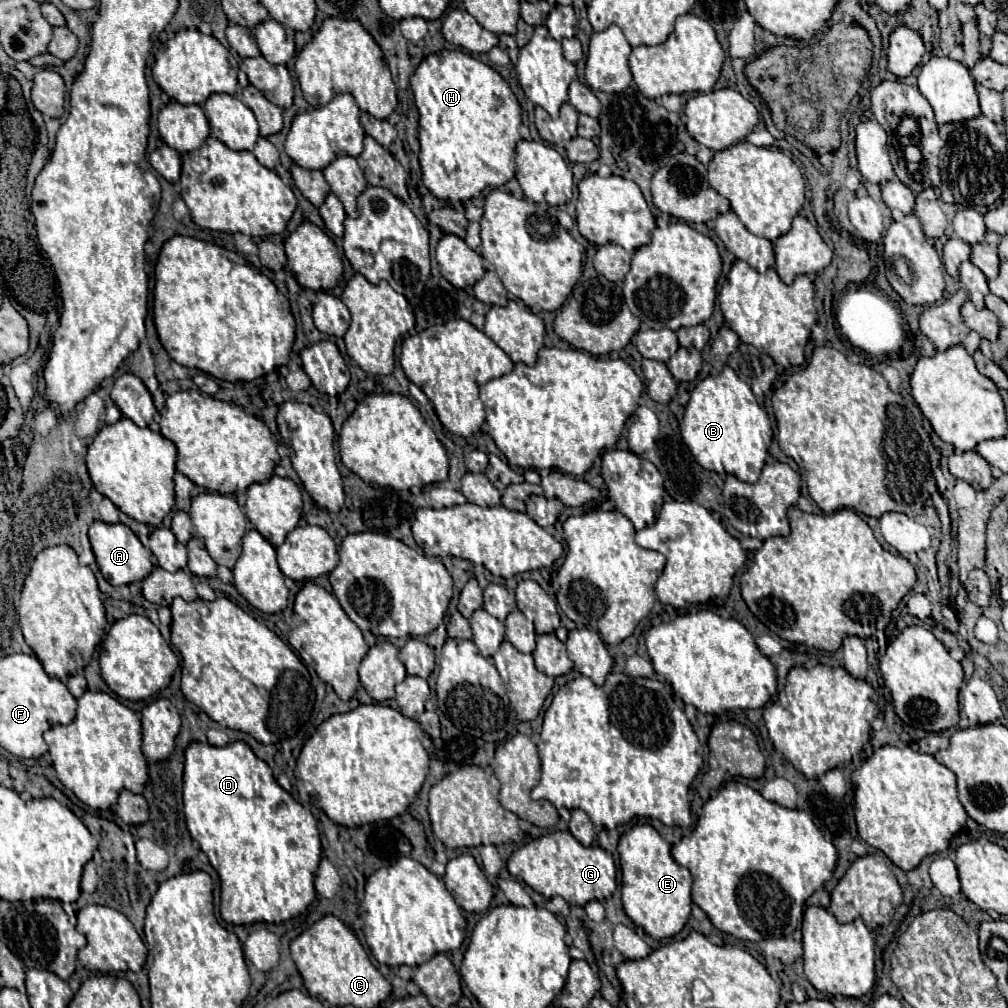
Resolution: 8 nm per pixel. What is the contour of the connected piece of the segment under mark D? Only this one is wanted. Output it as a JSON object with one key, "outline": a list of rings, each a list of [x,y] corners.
{"outline":[[[238,740],[216,748],[192,742],[185,750],[183,804],[185,823],[192,838],[200,844],[200,850],[220,876],[220,916],[224,922],[234,926],[254,922],[280,924],[300,916],[314,902],[314,874],[322,858],[316,820],[278,786],[268,764],[256,758],[248,744]]]}

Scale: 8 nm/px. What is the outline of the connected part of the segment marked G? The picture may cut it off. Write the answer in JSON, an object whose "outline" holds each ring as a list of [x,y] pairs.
{"outline":[[[550,832],[540,836],[508,858],[508,872],[524,880],[534,892],[544,898],[562,896],[570,906],[584,906],[590,900],[606,900],[616,890],[614,858],[600,846],[582,846],[570,832]]]}

